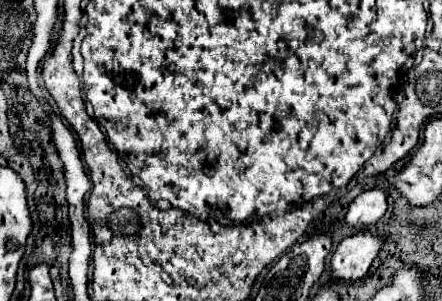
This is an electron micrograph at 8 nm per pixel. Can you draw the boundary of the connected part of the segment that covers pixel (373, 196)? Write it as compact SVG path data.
M379 188L361 192L349 206L347 222L361 222L361 224L373 224L377 222L387 210L387 194Z

